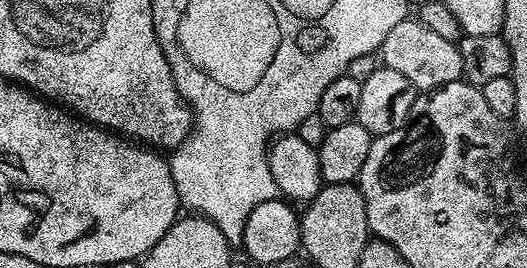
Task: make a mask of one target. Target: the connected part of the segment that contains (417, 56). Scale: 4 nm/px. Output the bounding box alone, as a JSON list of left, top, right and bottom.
[378,18,464,90]

